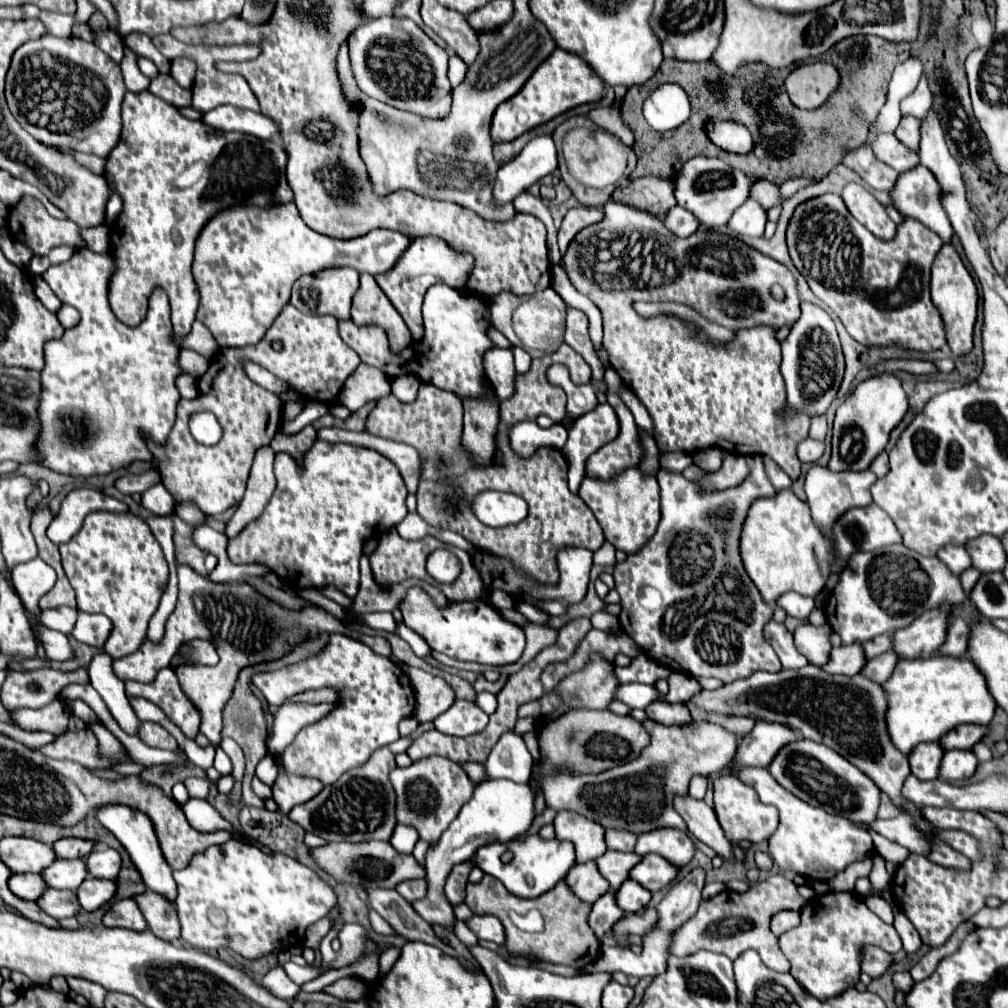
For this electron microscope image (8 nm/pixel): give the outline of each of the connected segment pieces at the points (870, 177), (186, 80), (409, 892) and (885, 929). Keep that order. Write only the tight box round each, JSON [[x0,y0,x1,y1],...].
[[842,147,898,191],[170,59,196,89],[396,879,426,901],[778,893,902,1001]]

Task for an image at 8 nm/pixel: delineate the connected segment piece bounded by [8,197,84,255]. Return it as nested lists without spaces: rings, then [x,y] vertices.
[[[24,197],[10,209],[8,226],[14,240],[30,245],[36,255],[48,255],[54,245],[84,247],[78,227],[70,219],[58,221],[50,217],[42,203],[32,197]]]

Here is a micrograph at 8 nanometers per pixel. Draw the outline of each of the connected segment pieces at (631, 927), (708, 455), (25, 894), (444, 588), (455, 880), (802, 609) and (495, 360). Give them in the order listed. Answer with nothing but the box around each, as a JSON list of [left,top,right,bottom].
[[612,908,658,947],[692,447,724,471],[10,873,48,901],[438,545,486,603],[446,861,472,905],[776,593,814,619],[484,349,516,399]]

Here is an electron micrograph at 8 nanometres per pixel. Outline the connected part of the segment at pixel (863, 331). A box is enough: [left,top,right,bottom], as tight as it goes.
[786,193,946,353]

